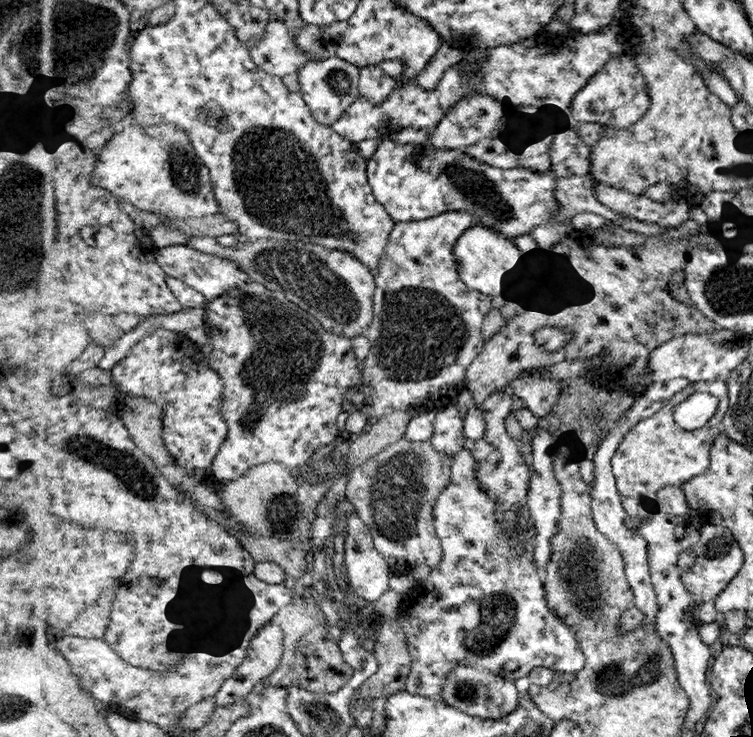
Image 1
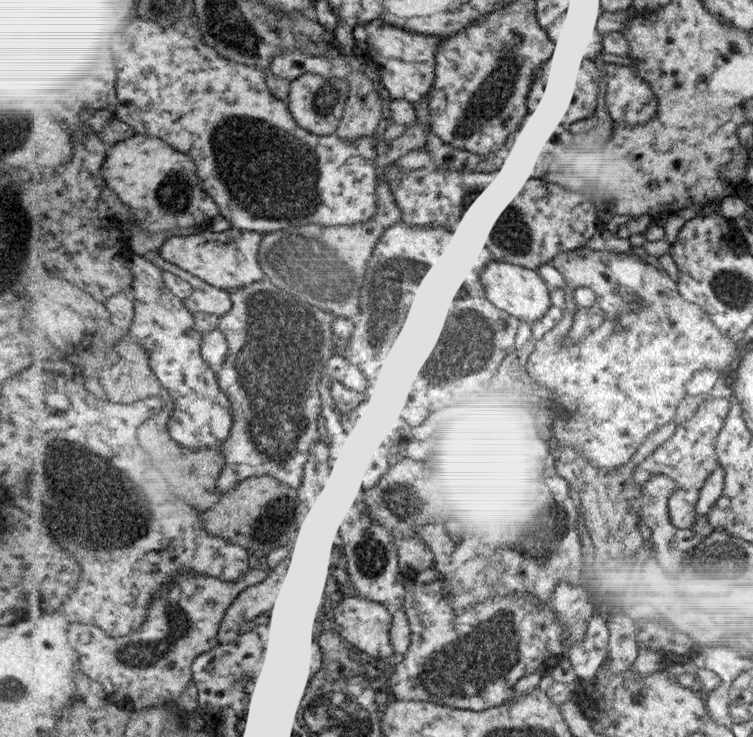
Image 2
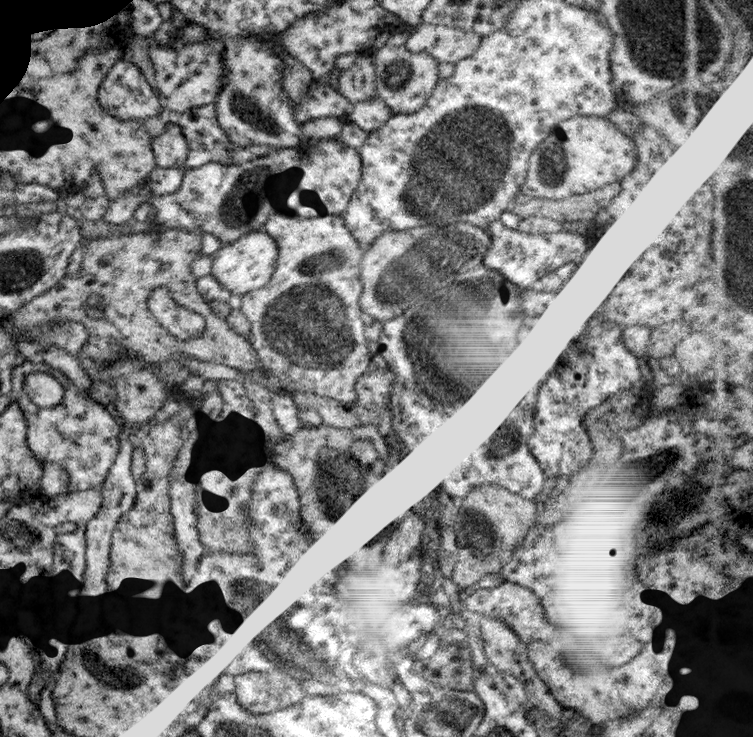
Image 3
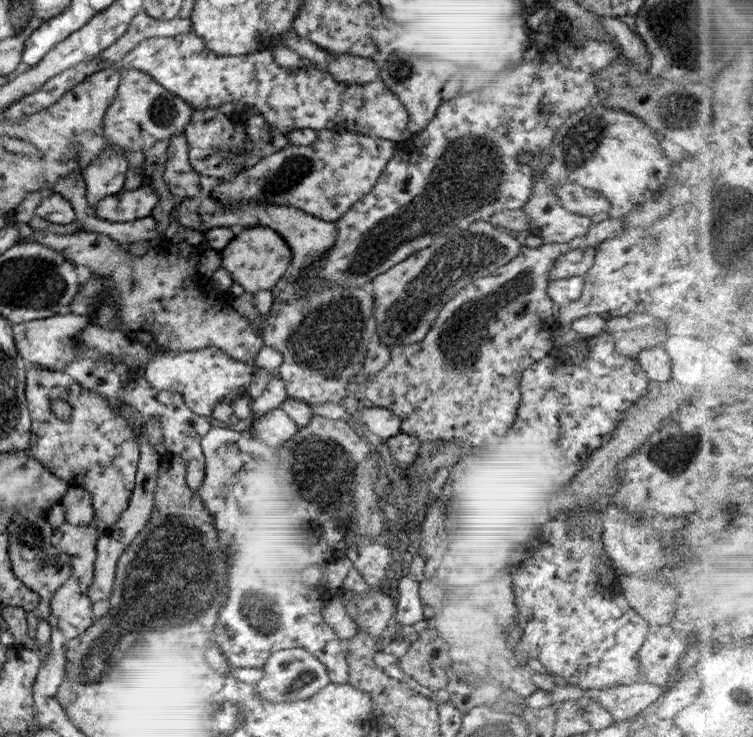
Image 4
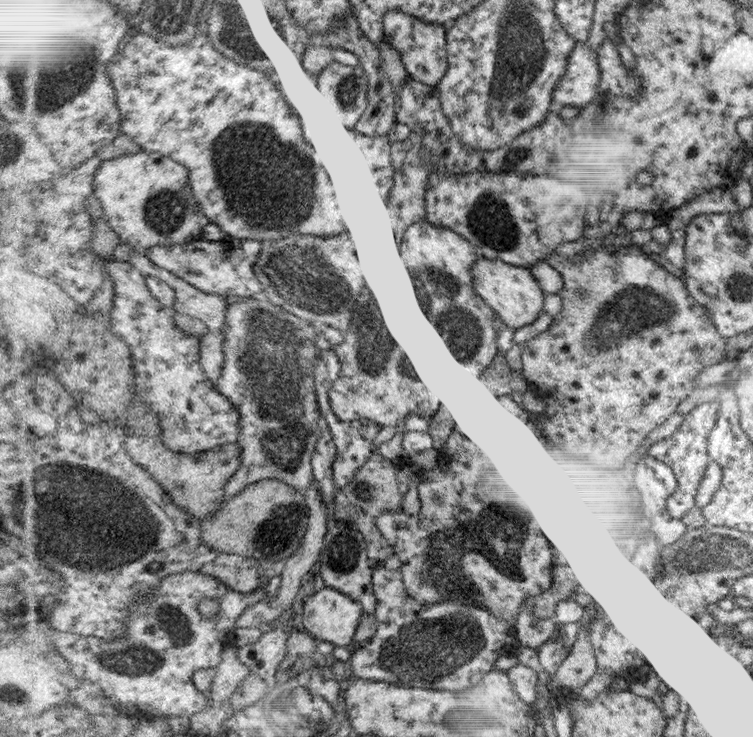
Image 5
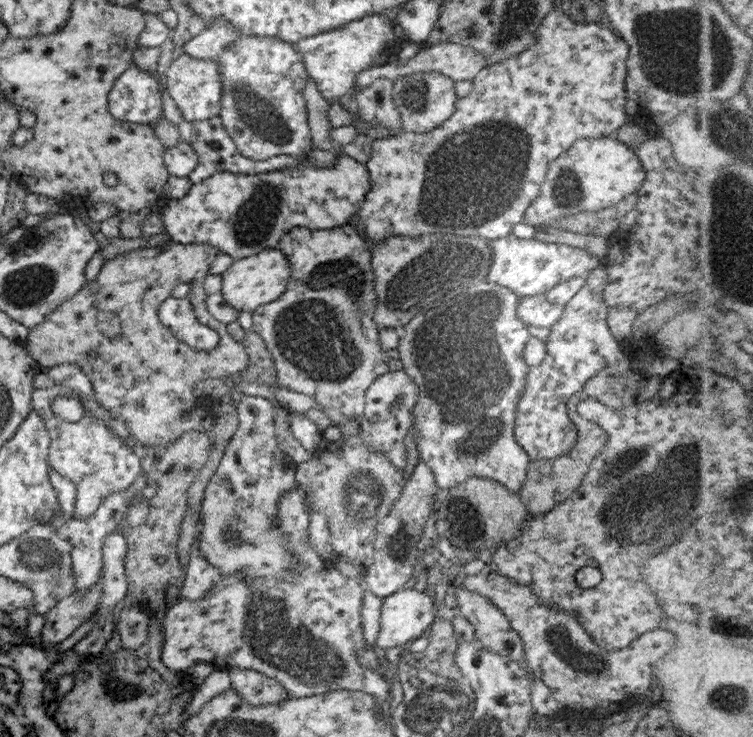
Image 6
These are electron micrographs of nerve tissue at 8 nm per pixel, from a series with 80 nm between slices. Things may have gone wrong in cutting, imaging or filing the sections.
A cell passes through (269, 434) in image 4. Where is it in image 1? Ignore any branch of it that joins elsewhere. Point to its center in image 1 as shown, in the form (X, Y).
(448, 438)

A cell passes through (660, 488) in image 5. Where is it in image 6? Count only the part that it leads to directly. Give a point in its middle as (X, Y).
(86, 538)

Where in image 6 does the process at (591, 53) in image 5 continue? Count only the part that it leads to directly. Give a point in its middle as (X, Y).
(195, 85)

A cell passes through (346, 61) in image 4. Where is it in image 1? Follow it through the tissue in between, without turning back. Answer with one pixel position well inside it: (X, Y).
(374, 85)

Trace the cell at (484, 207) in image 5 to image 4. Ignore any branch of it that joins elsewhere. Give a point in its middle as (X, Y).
(323, 179)

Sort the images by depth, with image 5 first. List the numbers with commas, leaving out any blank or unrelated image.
5, 2, 6, 3, 1, 4

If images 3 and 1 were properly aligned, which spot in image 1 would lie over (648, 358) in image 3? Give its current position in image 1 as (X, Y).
(115, 344)

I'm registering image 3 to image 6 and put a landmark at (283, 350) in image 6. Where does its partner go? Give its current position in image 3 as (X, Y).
(269, 337)

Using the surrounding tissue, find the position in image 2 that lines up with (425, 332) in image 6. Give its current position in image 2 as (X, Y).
(314, 326)

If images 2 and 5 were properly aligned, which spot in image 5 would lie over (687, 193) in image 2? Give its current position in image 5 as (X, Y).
(688, 186)

